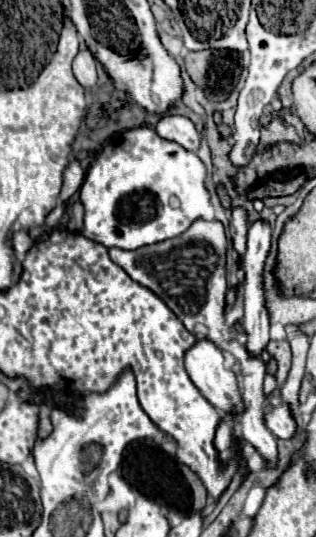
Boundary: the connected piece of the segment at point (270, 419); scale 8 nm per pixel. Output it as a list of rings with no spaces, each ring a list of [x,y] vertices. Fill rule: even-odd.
[[[286,404],[272,406],[270,412],[266,412],[266,426],[274,432],[278,438],[292,438],[296,432],[296,422],[290,414],[290,408]]]

